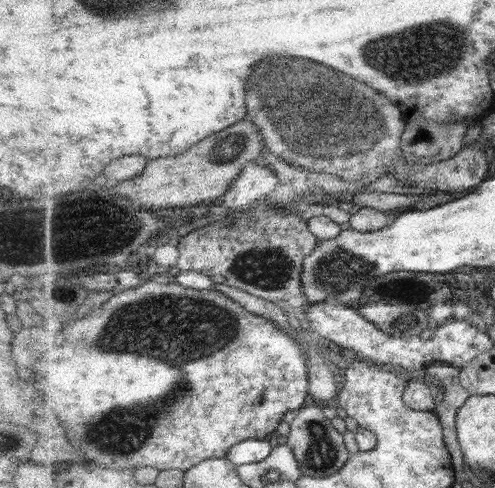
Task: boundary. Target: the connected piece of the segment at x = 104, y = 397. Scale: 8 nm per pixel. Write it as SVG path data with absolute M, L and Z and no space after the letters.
M150 280L139 288L116 292L110 302L105 302L102 308L98 308L98 312L94 310L88 316L84 316L82 320L74 322L74 316L71 316L55 321L58 324L58 339L56 341L54 360L52 360L52 356L46 356L46 360L36 362L38 368L34 365L30 366L30 370L25 374L32 387L38 391L40 402L44 408L52 408L52 402L54 402L54 408L56 408L60 420L51 421L58 422L58 424L64 426L64 428L55 428L58 430L58 436L62 441L69 440L74 444L76 452L86 454L86 456L78 456L79 461L93 461L102 468L125 468L132 471L146 466L151 466L161 471L170 469L187 471L199 462L213 459L214 457L226 457L231 448L236 446L236 443L250 439L262 440L264 436L272 434L278 428L278 424L282 422L284 414L288 414L290 410L302 409L306 398L308 398L310 386L309 366L307 356L297 343L297 340L295 338L292 340L289 334L282 332L274 323L246 311L244 306L240 306L240 303L236 302L235 299L222 294L222 292L216 292L216 290L192 290L192 288L180 286L173 280L172 282L166 282L166 284Z

